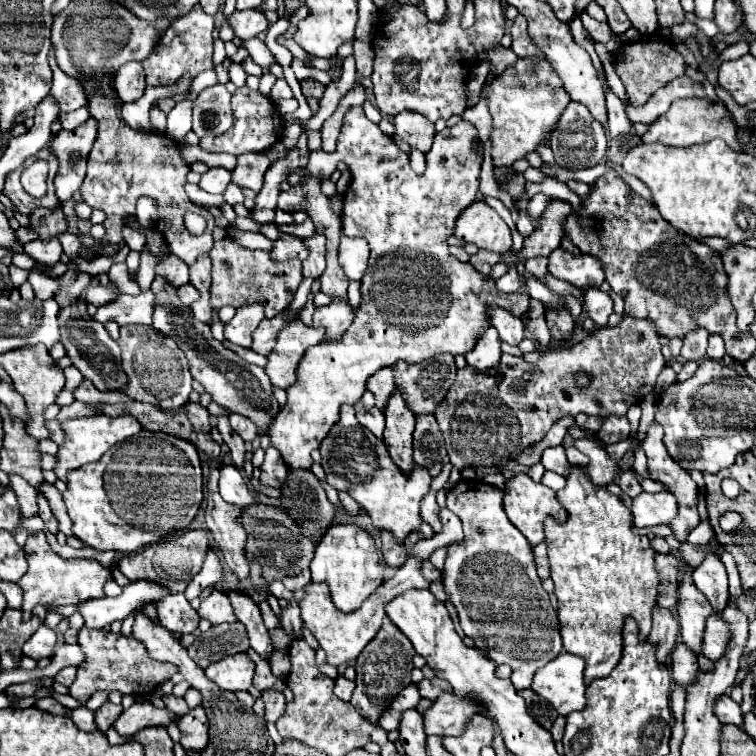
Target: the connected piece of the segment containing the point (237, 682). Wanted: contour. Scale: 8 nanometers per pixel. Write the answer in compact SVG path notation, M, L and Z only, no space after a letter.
M242 652L242 654L226 656L218 662L212 662L204 672L222 690L230 690L230 692L248 690L252 684L254 662L250 662L250 658Z

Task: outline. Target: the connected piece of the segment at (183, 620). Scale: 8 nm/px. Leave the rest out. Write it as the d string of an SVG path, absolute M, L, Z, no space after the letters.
M184 592L170 594L162 598L162 602L156 604L158 608L158 620L162 626L166 626L174 634L188 634L198 628L200 616L186 600Z

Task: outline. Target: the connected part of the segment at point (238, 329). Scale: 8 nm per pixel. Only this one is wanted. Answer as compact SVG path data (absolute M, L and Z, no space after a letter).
M250 304L236 310L236 316L224 326L224 336L238 346L250 348L252 344L252 332L258 328L258 324L264 320L264 306L262 304Z

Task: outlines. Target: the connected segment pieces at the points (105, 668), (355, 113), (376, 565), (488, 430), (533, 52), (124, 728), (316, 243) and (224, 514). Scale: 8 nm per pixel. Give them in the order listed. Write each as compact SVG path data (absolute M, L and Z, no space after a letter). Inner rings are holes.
M82 626L78 632L78 644L82 652L86 654L86 660L78 666L78 676L74 684L70 686L70 696L74 696L80 702L86 702L96 690L120 690L122 694L132 694L142 696L150 694L154 688L158 688L164 680L172 678L178 670L174 666L164 664L164 662L154 662L148 654L146 648L142 648L140 642L136 642L134 636L124 636L124 634L114 634L110 630L88 630Z
M352 106L352 108L348 110L348 114L344 116L344 124L342 124L342 130L340 130L340 136L338 136L338 148L336 148L336 152L332 152L332 154L322 154L322 156L318 156L318 150L312 152L310 158L308 158L306 168L302 168L300 172L296 172L294 178L288 180L288 182L290 182L292 186L298 186L298 184L302 184L302 180L306 178L306 174L312 174L314 178L330 176L330 174L338 168L340 162L346 164L348 170L352 172L352 180L350 180L350 186L348 186L346 196L344 196L344 208L342 208L342 230L344 230L346 236L350 236L350 238L364 238L364 240L368 240L368 244L370 244L368 270L366 270L366 274L364 274L364 278L362 278L362 286L360 286L360 292L362 292L362 298L364 299L362 299L359 308L355 310L356 313L362 313L364 312L361 311L362 308L365 309L370 307L370 310L375 311L373 310L373 307L378 306L378 310L382 310L382 318L386 318L386 322L390 322L392 326L370 326L372 322L365 322L365 319L359 319L358 317L363 318L364 315L357 314L354 322L352 322L352 326L346 330L346 334L342 334L340 340L334 340L334 342L324 342L324 340L322 340L320 344L312 346L312 348L302 356L302 360L300 360L300 364L298 364L298 370L296 370L296 382L294 382L292 386L286 388L288 402L286 402L286 406L276 414L276 418L274 418L274 422L270 424L270 430L268 430L268 436L270 436L272 446L282 454L282 460L286 462L286 466L288 466L290 470L298 470L298 468L308 470L308 468L312 466L312 462L314 462L314 460L312 460L312 450L320 448L320 444L322 444L322 440L326 438L326 434L330 432L330 428L338 422L340 406L346 404L346 402L356 402L356 400L364 394L364 390L366 390L366 380L368 380L376 370L380 370L380 368L384 368L384 366L394 366L398 360L406 360L406 362L410 362L410 364L416 364L416 362L422 362L422 360L426 360L426 358L434 358L434 356L444 354L444 352L450 352L450 354L466 354L466 352L476 344L478 336L482 336L482 332L488 328L488 316L486 316L486 306L488 306L488 304L502 306L502 308L510 310L512 314L522 316L522 314L528 310L528 302L530 302L528 290L514 292L514 294L506 294L506 292L502 292L502 290L496 288L496 284L494 284L494 280L492 280L490 276L480 274L480 272L478 272L476 268L472 268L468 262L454 260L454 258L450 256L450 252L448 252L446 238L454 232L454 222L456 222L458 214L466 208L466 204L470 204L470 202L476 200L478 184L480 184L480 164L482 164L482 154L480 154L480 150L478 150L478 130L476 130L468 120L462 120L462 122L458 122L456 126L452 126L452 128L444 128L442 132L436 134L436 140L434 140L434 144L432 144L432 150L426 154L426 172L424 172L422 176L418 176L418 174L410 168L410 158L408 158L408 156L406 156L406 154L404 154L404 152L402 152L402 150L392 142L390 136L386 136L386 134L380 132L378 124L370 122L370 120L364 116L362 106Z
M332 524L316 546L310 562L312 582L326 582L338 610L354 612L362 602L384 582L382 552L376 548L374 538L356 524Z
M624 316L616 328L602 327L590 332L582 341L563 347L562 350L544 352L538 364L528 364L522 356L502 354L500 364L488 370L476 370L466 366L458 370L454 384L450 386L446 398L436 406L436 420L446 438L446 448L450 462L462 468L480 468L480 466L498 466L508 460L516 460L522 450L526 450L534 438L530 438L530 414L564 414L576 416L580 412L588 416L610 416L626 414L630 404L638 404L648 392L652 392L658 374L666 366L664 356L660 354L660 336L654 332L654 324L646 318ZM576 374L588 374L590 382L586 386L576 384Z
M518 14L518 18L512 24L512 50L520 56L520 58L534 58L534 56L542 56L542 50L538 50L538 46L534 46L534 42L530 40L528 32L526 32L526 18L522 14Z
M134 702L128 710L124 710L116 722L114 728L120 736L130 736L136 734L138 730L142 730L144 726L168 726L170 722L178 720L176 714L170 714L166 708L156 708L150 702Z
M316 231L314 236L305 238L306 246L310 248L310 256L302 262L304 276L318 278L326 268L326 238L324 234Z
M218 468L210 470L206 488L206 526L214 538L214 546L218 548L226 568L244 580L248 576L248 564L244 560L246 530L242 524L238 524L238 512L234 512L234 506L226 504L218 492Z

